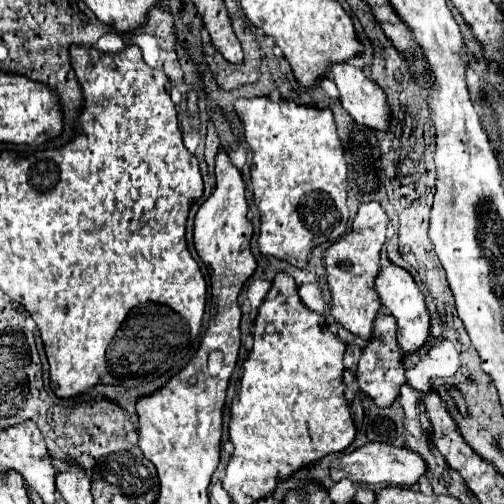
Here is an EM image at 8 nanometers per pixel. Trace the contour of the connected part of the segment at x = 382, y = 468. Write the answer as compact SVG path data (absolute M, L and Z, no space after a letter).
M369 442L351 454L345 454L339 460L331 462L331 478L335 482L347 478L351 482L363 482L363 484L387 484L387 486L401 486L409 488L419 482L419 478L427 472L425 460L407 448L397 448L383 442Z

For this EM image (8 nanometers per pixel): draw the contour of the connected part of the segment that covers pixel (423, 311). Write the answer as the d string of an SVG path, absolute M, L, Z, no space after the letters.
M391 264L387 268L383 268L375 280L375 290L381 298L381 304L395 316L397 320L397 342L401 344L403 352L411 354L411 352L417 352L425 346L427 338L429 338L429 328L431 328L431 316L429 316L429 310L427 310L427 304L425 304L425 296L421 294L419 286L415 284L413 276Z

